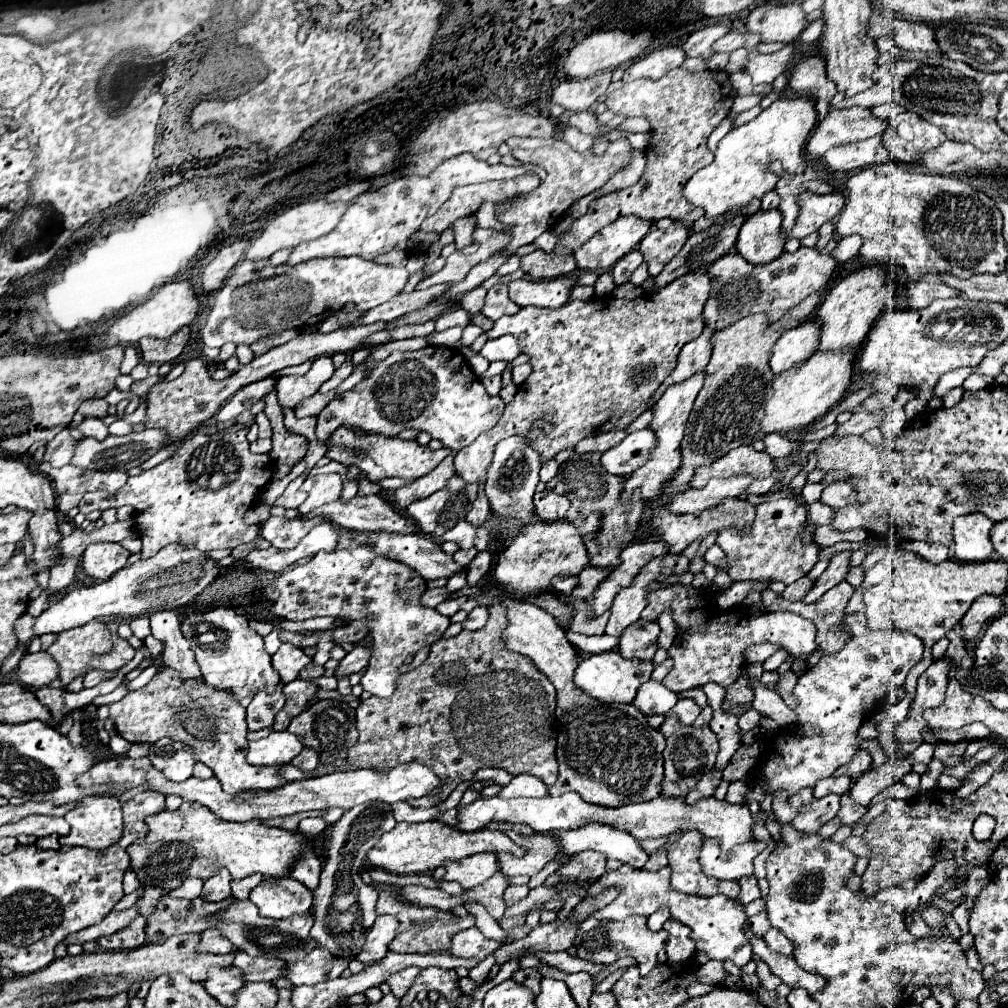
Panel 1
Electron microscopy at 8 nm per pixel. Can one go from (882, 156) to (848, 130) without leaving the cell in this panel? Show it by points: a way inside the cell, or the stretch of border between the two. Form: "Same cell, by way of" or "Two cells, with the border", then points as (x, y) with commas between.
Two cells, with the border (822, 158), (829, 149), (861, 142), (878, 134), (883, 135)

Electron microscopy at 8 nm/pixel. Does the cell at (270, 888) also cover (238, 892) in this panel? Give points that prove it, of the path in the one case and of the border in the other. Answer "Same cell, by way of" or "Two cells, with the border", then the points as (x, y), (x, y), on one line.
Two cells, with the border (249, 899), (250, 892), (256, 886), (258, 886), (258, 884), (260, 884), (262, 880), (265, 879)

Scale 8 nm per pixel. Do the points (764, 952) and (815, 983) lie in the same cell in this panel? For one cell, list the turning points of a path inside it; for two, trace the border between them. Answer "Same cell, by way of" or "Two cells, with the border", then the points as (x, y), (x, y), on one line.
Same cell, by way of (788, 970)

